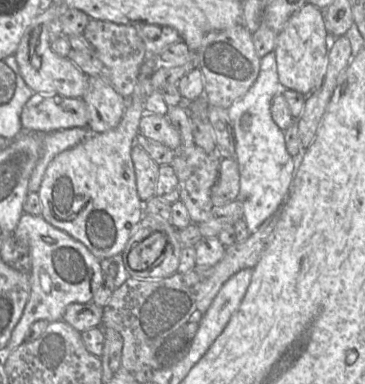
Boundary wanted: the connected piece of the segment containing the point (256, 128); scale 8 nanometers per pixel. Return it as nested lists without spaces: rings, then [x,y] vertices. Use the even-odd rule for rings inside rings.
[[[271,51],[261,58],[259,75],[254,84],[228,108],[235,137],[234,159],[240,175],[237,200],[243,205],[243,220],[250,234],[255,233],[263,221],[285,203],[294,178],[294,161],[286,149],[284,131],[278,127],[271,115],[272,99],[280,92],[282,86],[278,78],[276,57],[274,51]],[[244,113],[252,116],[251,125],[246,130],[240,122]]]

